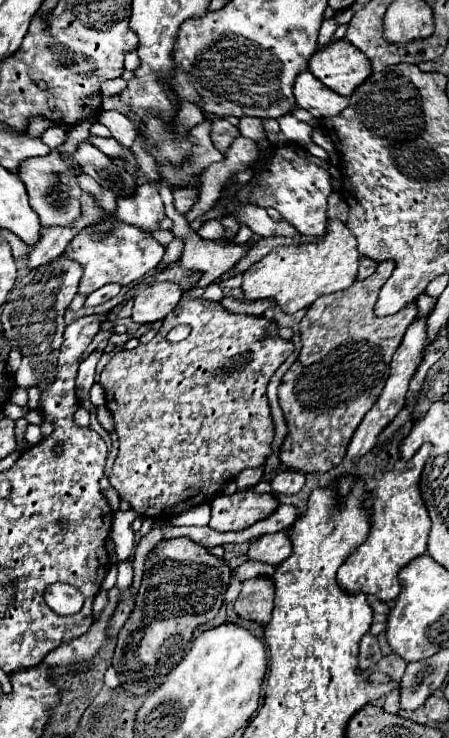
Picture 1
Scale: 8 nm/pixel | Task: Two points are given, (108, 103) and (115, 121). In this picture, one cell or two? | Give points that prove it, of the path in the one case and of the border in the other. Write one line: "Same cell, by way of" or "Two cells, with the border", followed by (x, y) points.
Two cells, with the border (102, 111), (118, 110), (119, 112), (125, 114), (125, 116), (129, 117)

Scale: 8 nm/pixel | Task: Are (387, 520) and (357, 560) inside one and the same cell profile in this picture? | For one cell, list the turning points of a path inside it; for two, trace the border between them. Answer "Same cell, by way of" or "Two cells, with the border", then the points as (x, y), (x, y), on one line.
Same cell, by way of (385, 532), (366, 555), (357, 559)

